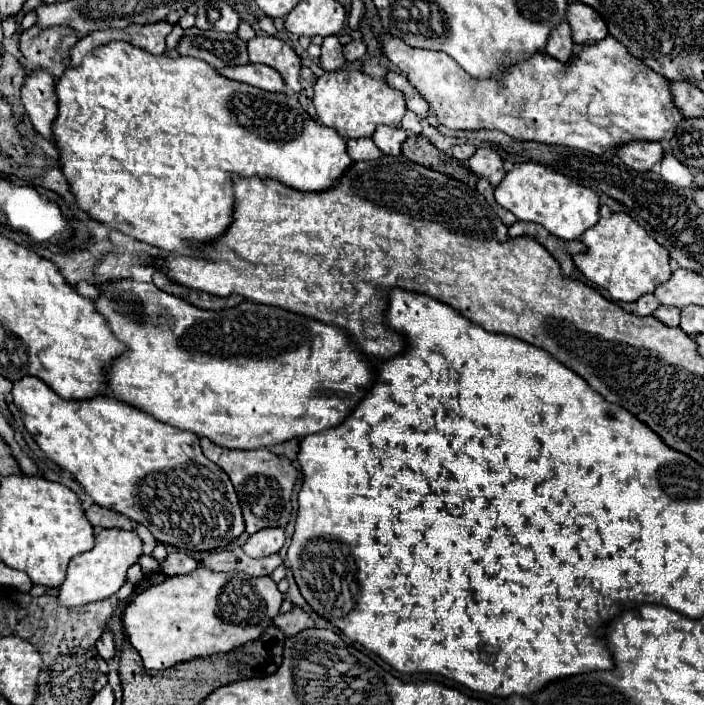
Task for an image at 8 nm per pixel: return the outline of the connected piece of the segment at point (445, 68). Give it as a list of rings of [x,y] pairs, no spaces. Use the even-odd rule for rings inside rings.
[[[392,36],[382,38],[382,50],[388,60],[422,94],[430,108],[434,108],[440,124],[452,130],[500,130],[516,140],[562,144],[602,156],[604,152],[616,150],[628,142],[668,142],[674,136],[680,120],[684,120],[682,112],[674,104],[668,80],[632,56],[626,46],[616,42],[612,36],[584,46],[584,50],[568,64],[556,62],[548,54],[540,52],[536,58],[532,58],[532,62],[516,66],[516,70],[504,78],[504,82],[476,82],[476,78],[460,70],[460,66],[456,66],[448,54],[416,50],[404,46],[404,42]]]

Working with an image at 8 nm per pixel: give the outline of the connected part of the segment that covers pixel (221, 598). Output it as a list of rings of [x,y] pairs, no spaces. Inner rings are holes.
[[[198,566],[194,572],[184,576],[170,576],[162,584],[150,586],[140,592],[124,612],[126,632],[132,646],[142,656],[146,670],[164,670],[176,662],[186,662],[200,656],[212,656],[220,652],[230,652],[250,640],[256,640],[264,628],[272,624],[272,618],[280,614],[282,594],[272,578],[252,578],[244,572],[212,572],[206,566]]]

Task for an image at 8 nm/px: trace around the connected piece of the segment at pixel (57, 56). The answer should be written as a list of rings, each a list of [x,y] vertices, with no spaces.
[[[32,26],[24,30],[20,34],[20,52],[26,58],[24,70],[32,72],[42,66],[58,80],[70,66],[70,50],[76,40],[76,30],[68,30],[68,26]]]

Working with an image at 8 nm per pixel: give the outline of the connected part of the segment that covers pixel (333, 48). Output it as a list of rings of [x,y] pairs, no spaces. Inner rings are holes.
[[[326,36],[324,38],[320,62],[322,62],[322,68],[328,70],[328,72],[338,70],[338,68],[342,68],[346,64],[346,58],[342,54],[342,44],[340,44],[338,36]]]

